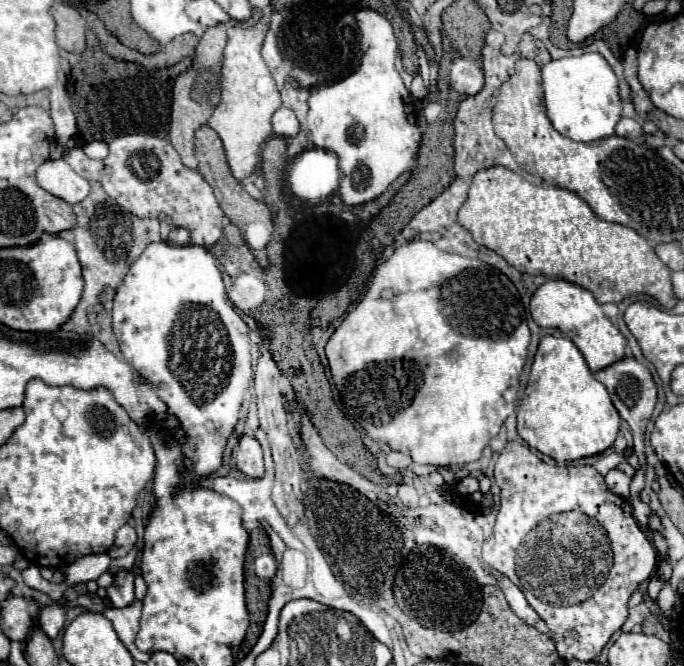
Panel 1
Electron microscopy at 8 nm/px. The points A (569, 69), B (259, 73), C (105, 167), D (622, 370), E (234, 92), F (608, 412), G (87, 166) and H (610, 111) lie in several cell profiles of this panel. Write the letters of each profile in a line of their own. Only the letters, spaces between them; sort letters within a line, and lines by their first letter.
A H
B E
C G
D
F

